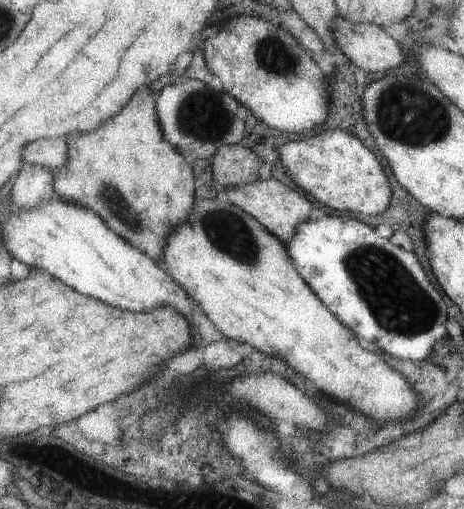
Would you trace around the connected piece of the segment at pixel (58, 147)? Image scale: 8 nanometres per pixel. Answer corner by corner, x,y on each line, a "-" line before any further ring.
62,138
56,140
38,140
30,146
26,146
26,164
36,164
36,166
46,166
52,170
66,168
70,162
68,154
68,142

